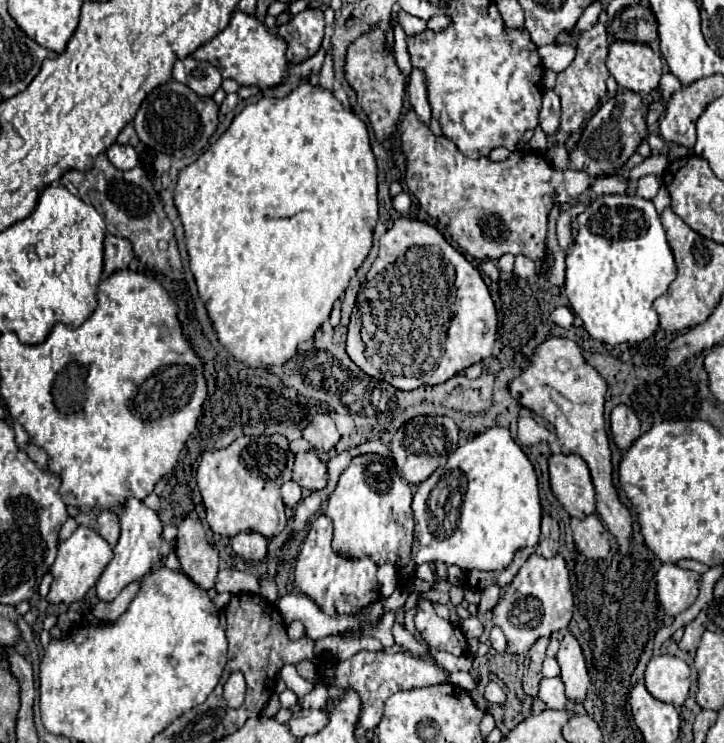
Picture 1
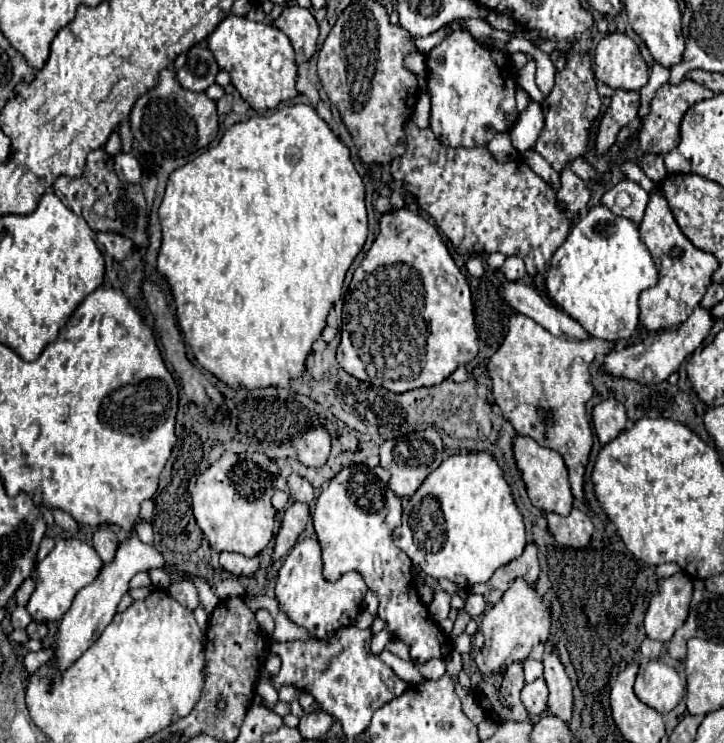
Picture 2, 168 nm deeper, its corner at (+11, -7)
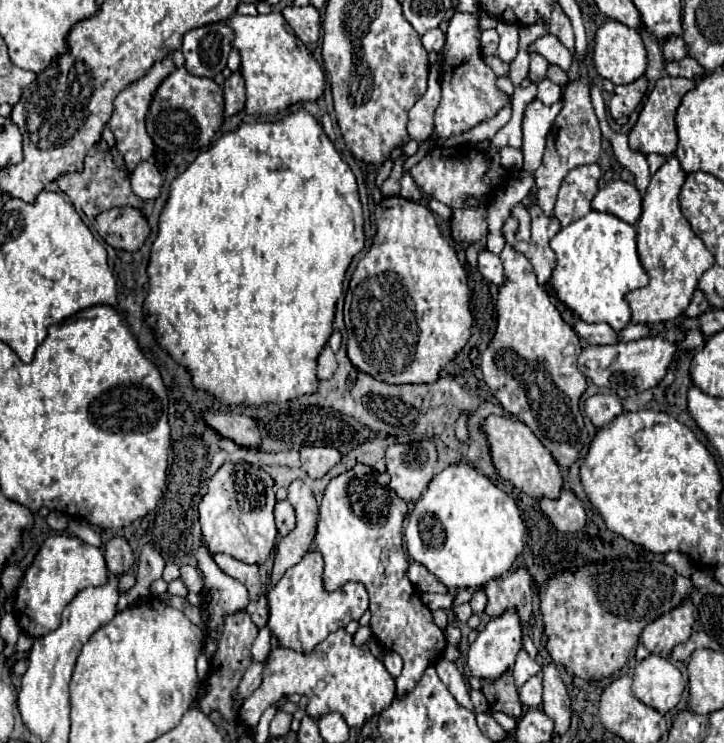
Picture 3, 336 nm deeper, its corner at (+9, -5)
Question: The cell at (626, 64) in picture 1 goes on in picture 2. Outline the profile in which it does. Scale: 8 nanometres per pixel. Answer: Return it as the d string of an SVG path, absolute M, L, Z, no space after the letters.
M609 33L595 47L593 73L611 89L639 91L649 79L647 63L635 41L625 33Z

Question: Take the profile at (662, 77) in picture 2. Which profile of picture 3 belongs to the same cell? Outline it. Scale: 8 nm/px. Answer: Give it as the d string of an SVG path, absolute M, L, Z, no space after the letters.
M671 37L663 43L661 47L663 51L663 65L671 63L671 61L681 61L687 53L685 53L685 43L683 43L683 37Z

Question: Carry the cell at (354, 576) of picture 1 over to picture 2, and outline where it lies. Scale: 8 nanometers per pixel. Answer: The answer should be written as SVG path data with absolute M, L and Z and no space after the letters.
M317 539L299 541L283 567L279 569L275 595L281 611L295 623L309 631L309 635L323 639L329 631L351 625L361 613L367 585L359 573L345 573L339 581L331 583L321 575L321 547Z

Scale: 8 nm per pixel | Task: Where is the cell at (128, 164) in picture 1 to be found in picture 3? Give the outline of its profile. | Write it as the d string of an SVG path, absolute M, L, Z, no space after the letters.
M143 161L139 163L139 167L135 167L135 171L131 171L129 175L131 179L131 189L137 197L141 197L143 201L147 199L155 199L161 191L163 179L157 171L157 167L151 161Z

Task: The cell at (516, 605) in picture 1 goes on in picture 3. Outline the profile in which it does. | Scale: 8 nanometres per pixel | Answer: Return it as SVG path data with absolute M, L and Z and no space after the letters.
M511 607L511 609L505 609L503 615L491 617L489 623L485 625L485 629L479 631L479 637L475 639L475 643L469 649L467 665L473 667L471 671L475 677L497 679L499 675L503 675L507 669L513 667L515 657L521 649L523 649L523 627L521 627L519 613Z

